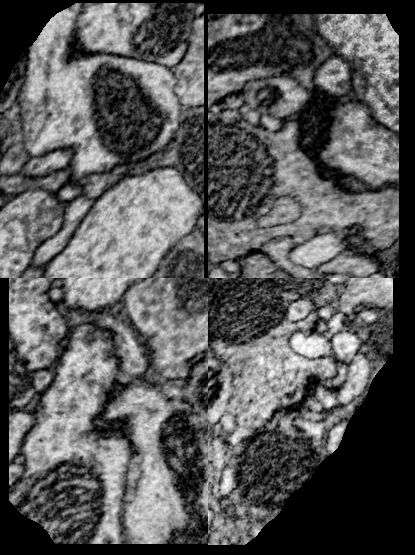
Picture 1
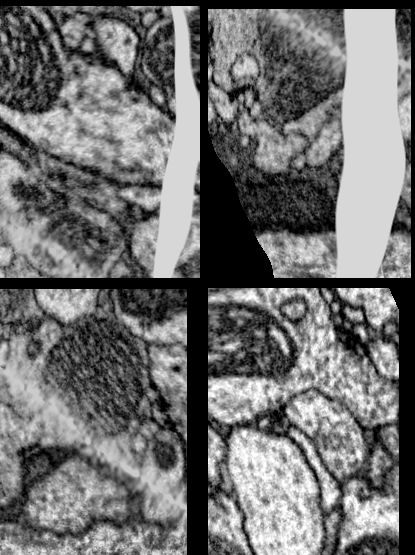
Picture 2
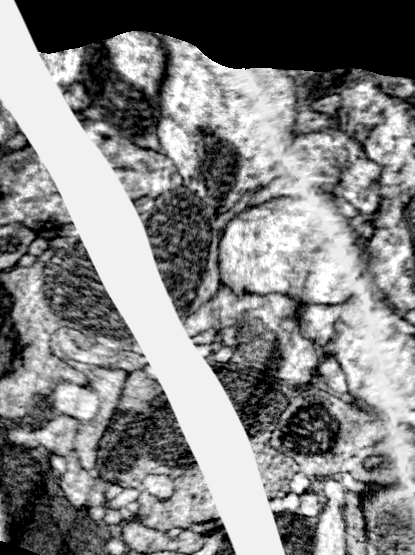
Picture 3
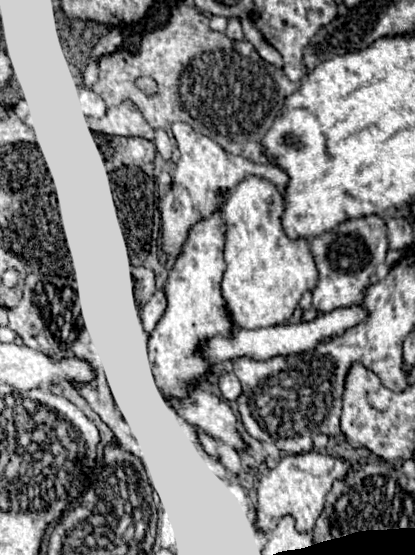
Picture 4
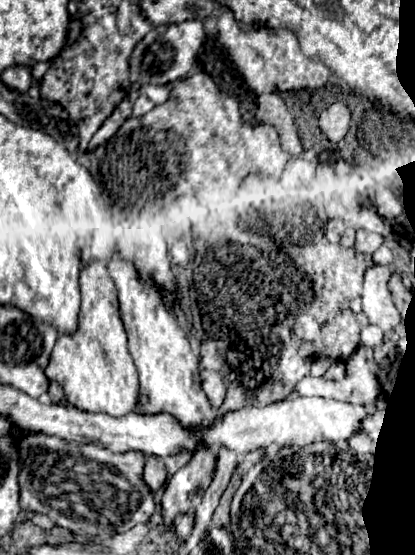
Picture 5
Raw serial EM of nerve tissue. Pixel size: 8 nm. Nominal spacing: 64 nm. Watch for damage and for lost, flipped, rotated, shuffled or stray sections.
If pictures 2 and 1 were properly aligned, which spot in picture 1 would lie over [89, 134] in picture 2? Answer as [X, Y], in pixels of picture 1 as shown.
[102, 423]

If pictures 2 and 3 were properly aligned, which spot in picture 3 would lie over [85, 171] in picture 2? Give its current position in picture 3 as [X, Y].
[374, 402]

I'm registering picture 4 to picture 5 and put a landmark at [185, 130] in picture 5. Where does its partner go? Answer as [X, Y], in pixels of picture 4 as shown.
[190, 60]

